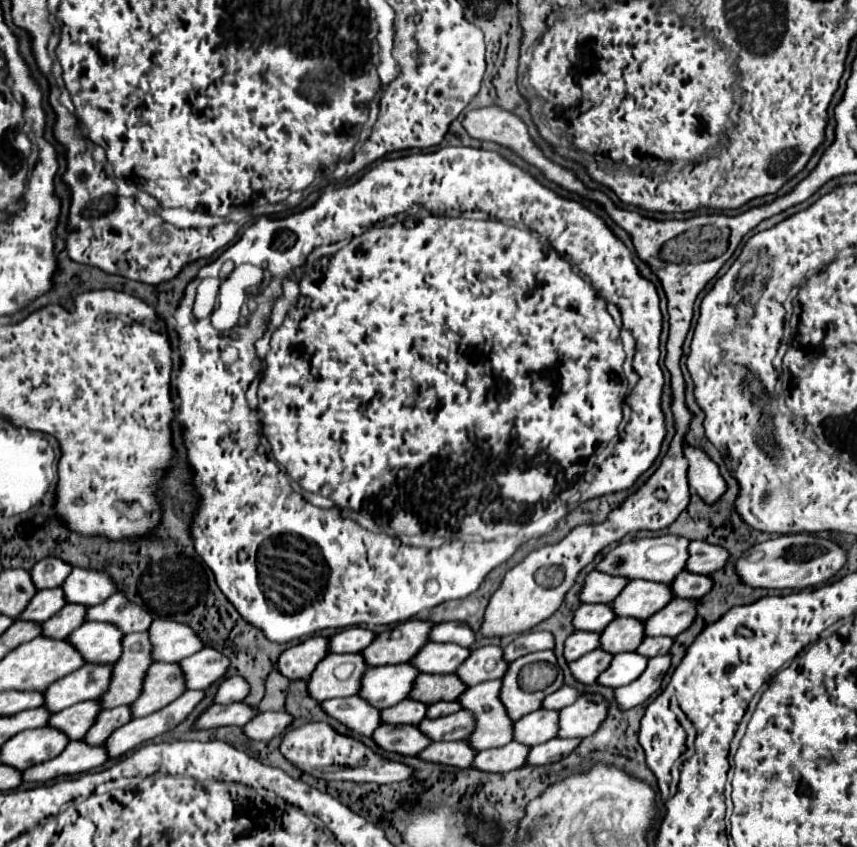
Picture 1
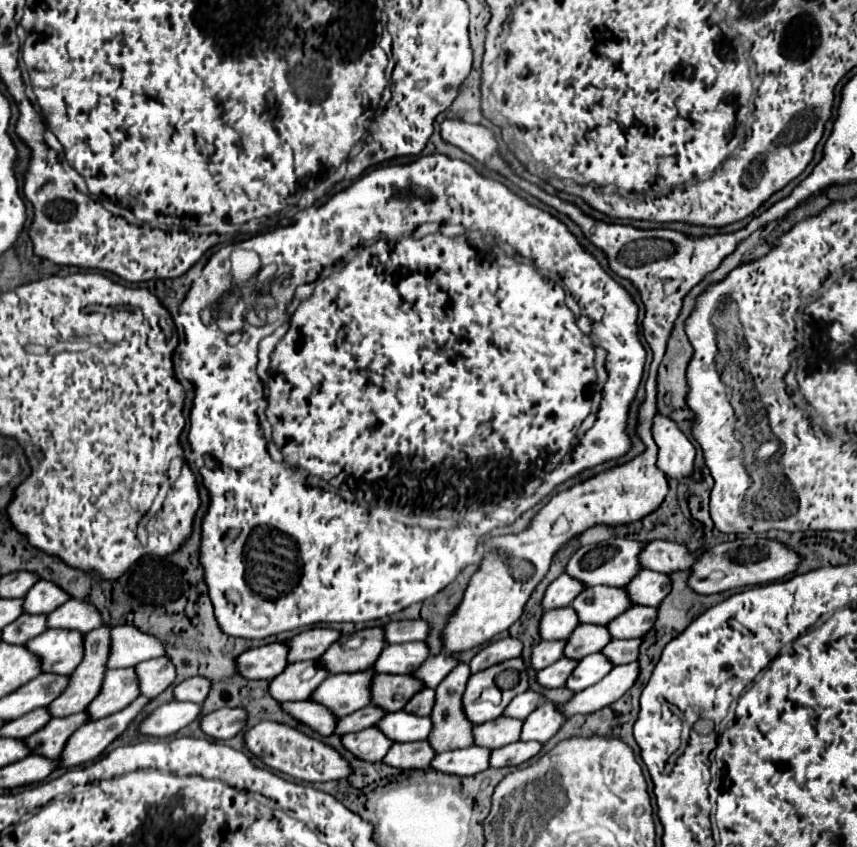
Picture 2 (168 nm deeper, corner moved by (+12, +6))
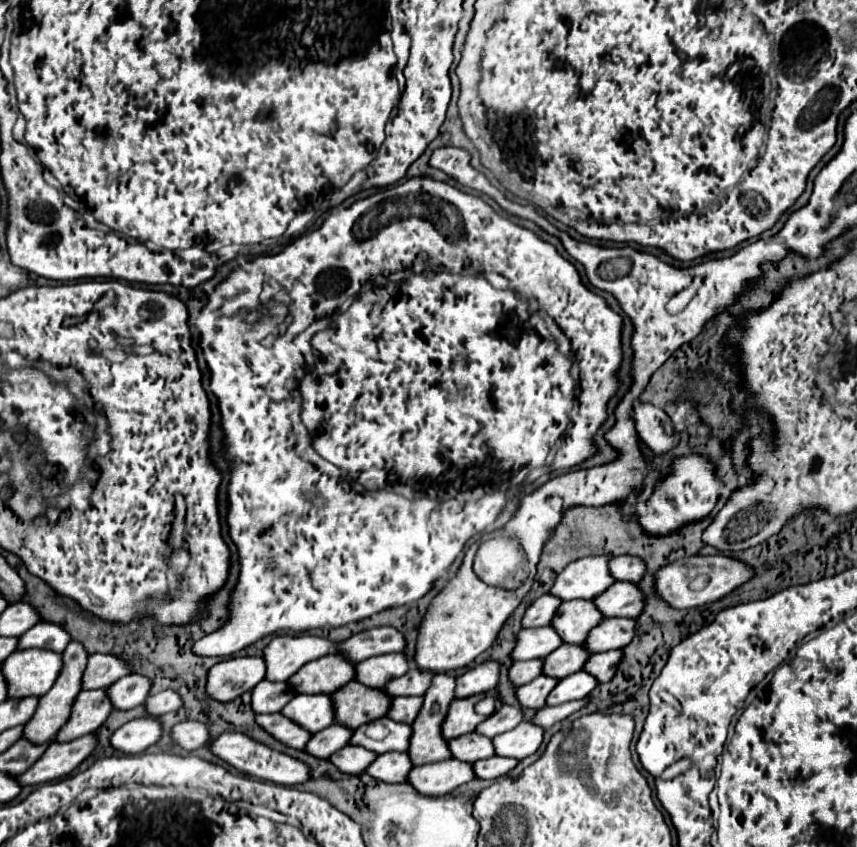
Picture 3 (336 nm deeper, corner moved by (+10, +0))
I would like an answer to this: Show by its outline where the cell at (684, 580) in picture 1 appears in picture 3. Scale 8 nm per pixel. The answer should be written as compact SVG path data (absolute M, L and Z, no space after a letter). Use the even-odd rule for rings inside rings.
M616 582L600 596L592 598L604 618L634 618L642 612L642 594L636 584Z

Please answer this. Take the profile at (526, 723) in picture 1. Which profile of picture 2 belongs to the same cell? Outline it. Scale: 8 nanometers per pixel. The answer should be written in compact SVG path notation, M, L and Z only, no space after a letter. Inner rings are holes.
M500 716L492 722L484 722L476 726L476 744L488 746L494 750L512 742L518 742L522 734L522 726L524 726L524 720L508 718L508 716Z

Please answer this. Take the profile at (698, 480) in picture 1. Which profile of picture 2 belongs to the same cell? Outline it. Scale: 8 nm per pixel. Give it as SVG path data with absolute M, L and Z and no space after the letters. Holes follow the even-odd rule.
M656 414L652 434L660 448L660 452L658 452L660 470L666 472L668 478L692 476L696 450L694 450L692 442L678 430L678 426L670 418Z

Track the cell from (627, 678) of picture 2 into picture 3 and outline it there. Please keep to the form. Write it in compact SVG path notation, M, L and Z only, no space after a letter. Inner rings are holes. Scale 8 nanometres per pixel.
M588 698L578 700L578 702L566 702L566 704L562 704L562 706L544 706L544 708L540 708L540 710L536 712L536 716L534 716L530 722L536 724L536 726L542 726L542 728L550 728L550 726L554 726L556 722L564 720L566 716L570 716L570 714L578 712L580 708L584 708L586 702L588 702Z

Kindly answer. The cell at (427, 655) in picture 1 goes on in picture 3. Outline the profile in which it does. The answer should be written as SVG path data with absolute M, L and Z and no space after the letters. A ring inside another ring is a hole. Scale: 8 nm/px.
M384 654L384 656L372 656L370 660L362 660L354 664L356 676L354 680L368 686L368 688L382 688L386 682L402 676L408 672L408 660L398 654Z

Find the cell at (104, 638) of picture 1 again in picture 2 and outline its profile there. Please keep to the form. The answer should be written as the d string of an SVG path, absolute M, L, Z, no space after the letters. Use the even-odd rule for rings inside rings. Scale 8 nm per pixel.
M50 628L26 644L44 658L44 672L52 674L72 674L84 658L84 634L78 630Z

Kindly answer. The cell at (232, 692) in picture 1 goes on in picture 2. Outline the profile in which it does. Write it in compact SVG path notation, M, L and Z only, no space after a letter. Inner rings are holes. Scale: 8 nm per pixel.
M196 676L196 678L188 678L184 682L180 682L176 688L174 688L174 696L176 700L192 700L192 702L198 702L202 704L206 698L208 698L208 690L210 690L210 680L204 678L204 676Z

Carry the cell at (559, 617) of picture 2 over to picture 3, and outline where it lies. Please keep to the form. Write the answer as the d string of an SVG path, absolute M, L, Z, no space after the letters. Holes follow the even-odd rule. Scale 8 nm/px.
M526 628L516 634L516 646L512 650L512 660L542 660L562 644L554 628Z

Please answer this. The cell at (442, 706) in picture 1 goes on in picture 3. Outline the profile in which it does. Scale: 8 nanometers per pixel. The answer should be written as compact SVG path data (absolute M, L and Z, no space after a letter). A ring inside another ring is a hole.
M402 696L402 698L394 698L390 702L388 708L388 718L392 718L394 722L404 722L404 724L412 724L414 716L418 716L418 708L422 706L422 696Z

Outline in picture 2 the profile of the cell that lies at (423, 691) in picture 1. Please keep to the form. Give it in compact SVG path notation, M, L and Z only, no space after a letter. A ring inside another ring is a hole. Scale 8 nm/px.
M376 674L376 678L372 680L372 704L378 704L388 712L398 712L422 688L424 682L420 682L412 674Z

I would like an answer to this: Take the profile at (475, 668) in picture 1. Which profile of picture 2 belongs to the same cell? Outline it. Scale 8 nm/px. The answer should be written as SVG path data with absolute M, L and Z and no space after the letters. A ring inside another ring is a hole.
M442 652L442 654L428 658L428 662L424 662L424 666L420 666L420 670L414 672L414 676L420 678L424 682L424 686L436 688L458 664L460 662L456 660L456 656Z

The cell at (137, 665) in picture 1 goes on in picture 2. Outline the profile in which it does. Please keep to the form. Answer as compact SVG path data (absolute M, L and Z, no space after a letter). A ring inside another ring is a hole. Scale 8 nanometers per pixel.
M100 628L100 630L92 630L84 636L84 662L72 672L70 676L70 684L64 690L64 694L60 698L56 698L56 702L52 702L48 708L52 710L52 714L56 714L56 718L60 716L70 716L76 712L84 712L88 708L88 704L100 694L102 690L102 682L104 682L104 674L108 670L106 662L110 658L110 648L112 648L112 638L110 638L110 628Z

